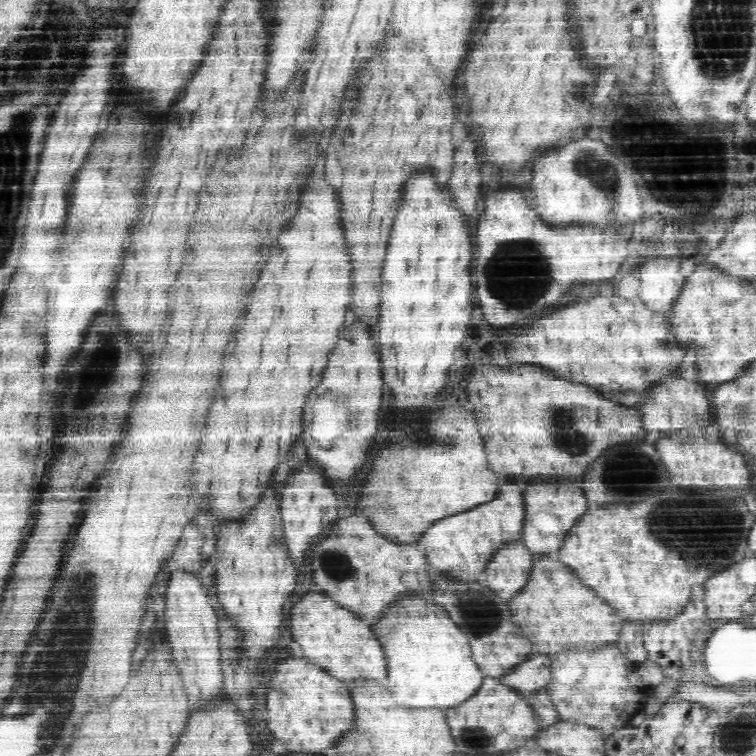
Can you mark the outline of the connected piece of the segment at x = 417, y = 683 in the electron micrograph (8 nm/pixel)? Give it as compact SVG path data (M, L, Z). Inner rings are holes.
M424 598L402 600L402 604L394 604L394 608L388 608L384 620L380 624L374 624L372 628L374 632L378 632L382 647L386 648L390 664L390 692L402 706L452 708L480 692L487 676L484 676L484 672L474 662L466 634L456 622L452 622L448 612L440 604L430 604Z

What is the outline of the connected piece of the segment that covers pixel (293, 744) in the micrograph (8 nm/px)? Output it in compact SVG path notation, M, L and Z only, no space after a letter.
M306 658L286 660L278 672L272 672L274 680L268 690L268 726L278 740L288 744L290 752L324 752L336 746L336 742L354 726L356 708L344 682L332 680L332 676Z

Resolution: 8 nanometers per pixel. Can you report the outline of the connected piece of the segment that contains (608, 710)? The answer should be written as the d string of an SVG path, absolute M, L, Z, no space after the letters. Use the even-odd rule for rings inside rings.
M612 645L595 651L571 650L558 652L552 660L553 680L546 690L553 697L562 721L598 726L605 734L611 735L633 721L641 720L644 706L653 697L652 690L643 684L638 675L638 664L628 660L622 651Z

